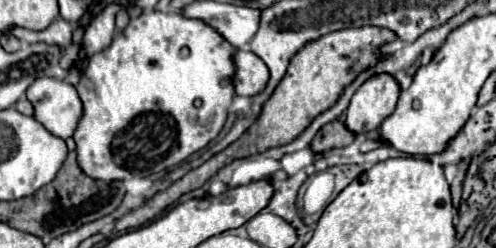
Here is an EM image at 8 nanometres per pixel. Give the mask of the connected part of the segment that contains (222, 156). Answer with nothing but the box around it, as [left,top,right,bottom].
[114,26,394,232]

